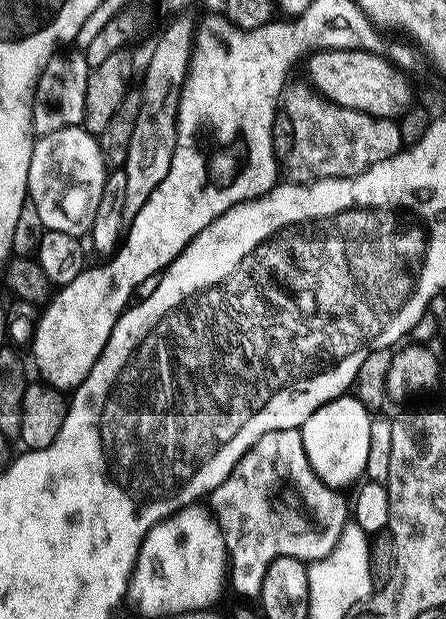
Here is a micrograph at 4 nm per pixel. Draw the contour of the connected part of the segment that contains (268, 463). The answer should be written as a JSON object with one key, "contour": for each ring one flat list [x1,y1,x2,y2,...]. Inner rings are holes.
{"contour":[[298,428,279,429,278,431,269,431,263,437,259,437,259,441,255,441,255,445,250,451,237,462,235,469,231,474,223,480,216,489,210,491,207,496,207,507,211,512,213,519,216,520,217,528,221,530,221,536,225,542,225,554,227,556,227,579,233,587,245,599,256,600,261,593,263,585,263,577,267,573,267,569,276,559,299,559,307,561,311,556,311,547,330,547,332,551,339,541,346,523,351,519,351,503,347,498,344,499,342,492,335,487,329,487,315,473,315,469,309,463,307,453,303,449,303,437]]}

